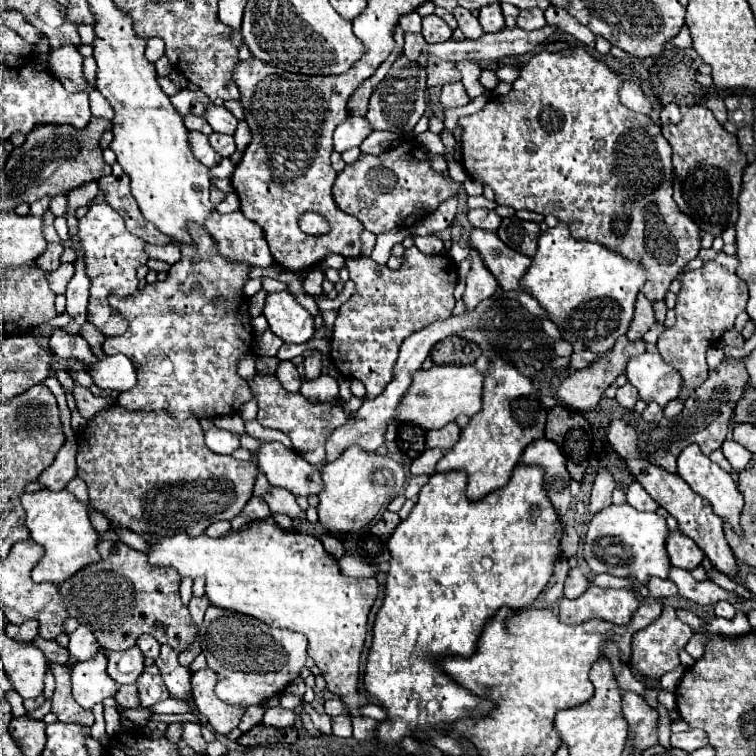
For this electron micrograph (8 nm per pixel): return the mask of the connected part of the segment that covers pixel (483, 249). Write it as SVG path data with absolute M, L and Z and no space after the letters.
M471 227L469 231L469 247L475 249L485 263L485 267L493 273L503 291L519 291L517 287L525 267L529 267L529 257L507 247L495 233Z

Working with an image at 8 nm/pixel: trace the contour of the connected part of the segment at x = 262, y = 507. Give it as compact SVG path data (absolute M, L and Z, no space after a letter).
M251 497L249 503L245 505L245 509L231 521L231 527L233 527L233 531L237 531L237 529L241 529L253 521L265 521L269 517L271 517L269 505L259 497Z

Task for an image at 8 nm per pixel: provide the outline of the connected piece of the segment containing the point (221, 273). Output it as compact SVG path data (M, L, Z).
M193 227L193 239L195 247L181 247L183 259L169 269L169 277L165 281L149 283L145 289L139 289L125 299L119 299L113 293L109 295L109 305L127 321L127 331L117 337L107 337L103 343L103 351L107 355L123 353L133 361L139 375L137 387L117 397L117 405L125 409L167 409L179 419L213 419L239 411L241 405L251 401L249 385L243 377L237 375L235 367L237 359L249 353L253 343L251 315L247 311L247 299L241 295L249 267L241 267L241 263L229 263L229 259L221 259L221 255L217 255L217 247L213 247L213 241L203 227Z

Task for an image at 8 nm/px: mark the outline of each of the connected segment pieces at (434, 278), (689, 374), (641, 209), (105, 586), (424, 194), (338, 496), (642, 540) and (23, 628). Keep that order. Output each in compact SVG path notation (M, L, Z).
M415 245L405 251L403 265L395 271L367 257L347 259L345 265L357 287L353 297L341 305L335 319L331 353L337 363L341 363L335 365L339 373L363 381L367 389L365 399L375 399L393 379L401 343L413 331L451 317L455 307L453 289L457 281L457 265L445 255L425 255Z
M719 251L713 261L707 261L707 263L703 263L701 269L689 271L689 273L685 273L681 277L681 291L677 293L677 305L675 305L677 321L675 321L673 327L665 329L661 333L661 337L659 337L659 341L657 341L659 355L671 367L675 367L681 373L681 377L683 377L683 391L679 395L679 401L687 401L695 393L695 389L701 383L705 383L705 379L707 379L707 363L705 363L707 349L711 347L711 343L721 339L729 329L733 329L737 315L745 311L745 305L747 305L747 285L735 275L737 265L739 265L739 259L735 255L727 255L727 253Z
M573 47L557 51L557 53L537 53L533 55L525 65L519 67L519 77L513 83L513 93L509 91L503 97L491 97L487 101L487 105L467 117L459 119L459 125L463 127L463 143L461 143L461 163L463 169L467 171L467 175L473 181L479 181L487 187L491 187L495 191L495 201L497 205L507 205L513 209L529 209L541 215L555 215L561 223L567 223L571 229L571 235L577 241L595 241L603 247L609 247L611 251L623 255L625 259L633 259L637 261L647 275L645 285L641 287L641 293L645 297L649 297L649 301L657 301L663 299L669 291L671 281L681 273L681 269L685 267L687 261L691 261L699 249L701 249L701 235L697 225L679 211L677 203L673 201L673 189L671 189L671 181L673 181L673 165L671 165L671 147L669 143L663 139L661 135L661 127L655 125L647 115L629 111L619 99L617 99L617 87L621 85L621 79L603 63L593 59L585 49L581 47Z
M121 541L107 543L101 561L91 563L59 585L59 595L69 617L87 625L99 645L109 651L129 649L141 635L153 635L159 643L171 645L177 653L185 651L197 627L191 623L187 607L179 599L177 573L169 567L149 567L145 553L127 547Z
M401 141L397 147L381 153L361 153L353 165L337 177L333 185L333 199L341 211L357 217L363 227L375 235L395 227L411 229L419 219L433 213L443 201L451 199L463 189L463 183L435 171L415 141Z
M351 445L337 461L321 469L321 479L325 487L319 493L319 523L331 533L349 533L365 527L379 513L383 503L389 503L401 493L405 471L389 457L361 451L359 445Z
M609 505L601 513L597 513L587 529L583 543L583 559L593 573L609 573L615 577L635 577L643 585L649 577L667 579L669 575L669 557L665 551L667 539L665 519L657 513L643 513L623 505Z
M29 619L29 621L21 623L21 625L11 625L11 623L7 623L5 633L7 633L11 639L15 639L15 641L33 643L33 639L39 635L37 629L39 629L39 623L37 623L35 619Z

